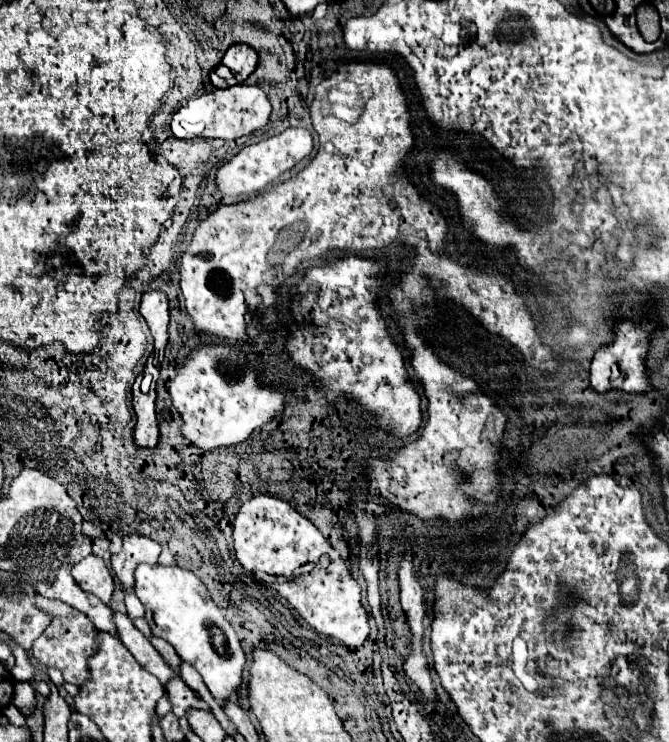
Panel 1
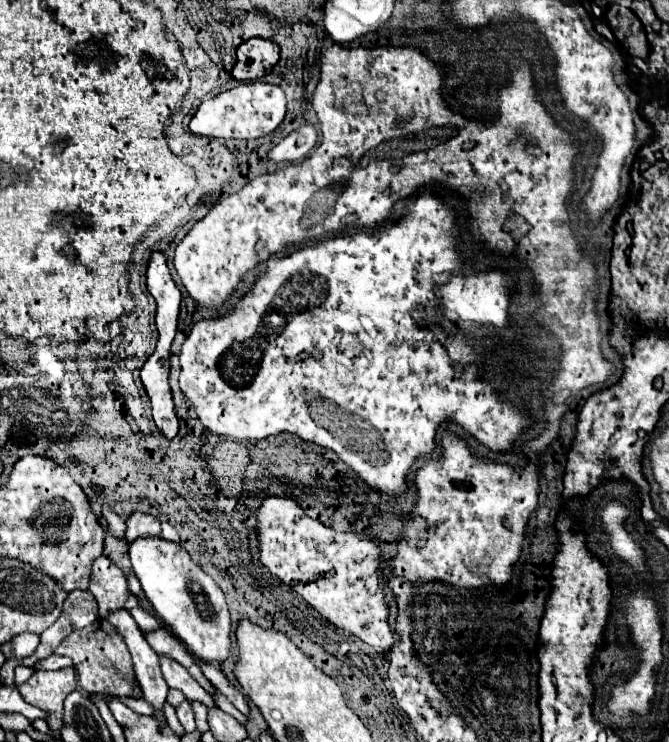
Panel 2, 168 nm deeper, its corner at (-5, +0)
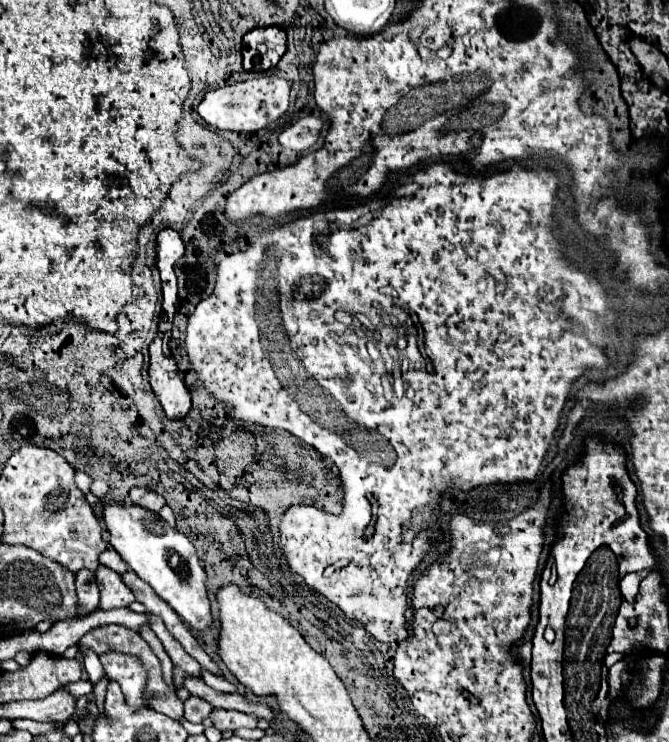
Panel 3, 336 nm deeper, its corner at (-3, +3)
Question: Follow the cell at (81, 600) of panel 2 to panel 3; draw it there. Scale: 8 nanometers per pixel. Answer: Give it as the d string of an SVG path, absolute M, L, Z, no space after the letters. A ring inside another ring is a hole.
M80 570L76 574L76 592L78 592L78 602L80 602L82 612L90 614L90 612L94 612L98 608L100 594L98 594L98 586L96 586L94 572Z

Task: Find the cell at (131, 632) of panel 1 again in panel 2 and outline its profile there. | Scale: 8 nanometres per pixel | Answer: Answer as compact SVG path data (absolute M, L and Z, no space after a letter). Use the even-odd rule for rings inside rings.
M158 655L160 659L160 669L162 669L162 675L168 683L170 689L178 689L186 695L186 699L194 699L194 701L202 701L206 707L214 707L210 695L190 677L190 673L174 659L166 657L166 655Z

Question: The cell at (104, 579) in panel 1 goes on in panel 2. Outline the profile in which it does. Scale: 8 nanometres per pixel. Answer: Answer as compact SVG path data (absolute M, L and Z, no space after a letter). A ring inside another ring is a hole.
M102 555L92 563L88 591L94 595L98 603L100 617L106 617L108 611L124 607L124 601L128 599L126 575L122 573L120 567L114 565L114 561Z

